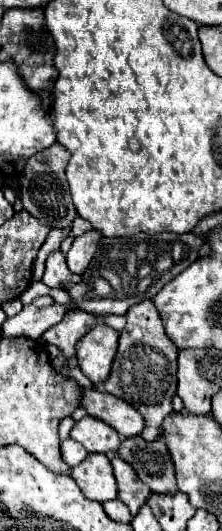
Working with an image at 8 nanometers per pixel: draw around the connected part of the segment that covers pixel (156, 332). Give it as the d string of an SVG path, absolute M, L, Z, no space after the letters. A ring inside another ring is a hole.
M152 300L134 304L126 312L126 328L120 332L118 354L112 364L110 378L104 382L104 390L132 404L144 418L144 440L158 438L162 420L172 412L172 396L176 394L176 356L178 348L168 340L160 314Z

